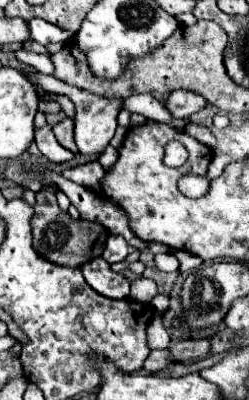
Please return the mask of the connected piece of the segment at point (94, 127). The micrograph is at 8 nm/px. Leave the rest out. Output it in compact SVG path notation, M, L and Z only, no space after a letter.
M26 72L24 74L32 84L38 84L42 86L44 90L48 92L60 92L64 96L68 96L74 106L76 106L76 118L74 118L74 140L76 140L76 146L78 146L78 152L82 156L88 156L88 158L98 158L104 148L110 144L114 132L116 132L116 116L122 108L122 100L120 98L106 98L106 96L96 96L96 94L90 94L86 90L80 90L76 86L70 86L70 84L64 84L62 80L56 80L54 76L46 76L46 74L40 74L40 72Z

